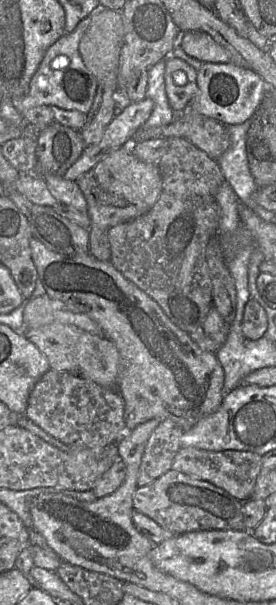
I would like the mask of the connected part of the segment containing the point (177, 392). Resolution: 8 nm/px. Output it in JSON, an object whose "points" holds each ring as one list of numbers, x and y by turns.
{"points":[[34,236,30,239,30,248,38,278,43,283,47,295,60,301,70,311,87,315,99,325,102,335,117,347,120,354,120,370,116,389,124,400,127,432,150,419,170,419,187,432,201,418,214,413,220,407,225,396,225,375,216,354,202,350,191,339,190,333,177,327,158,303,124,277,110,260,101,261,89,252,85,255,66,257,49,250]]}

